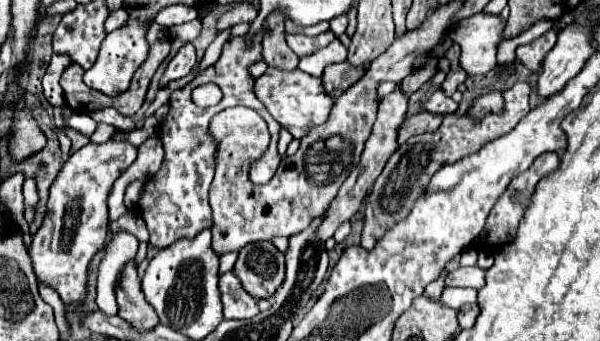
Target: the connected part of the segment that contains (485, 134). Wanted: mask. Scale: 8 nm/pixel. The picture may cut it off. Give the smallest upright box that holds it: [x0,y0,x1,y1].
[362,83,532,249]

